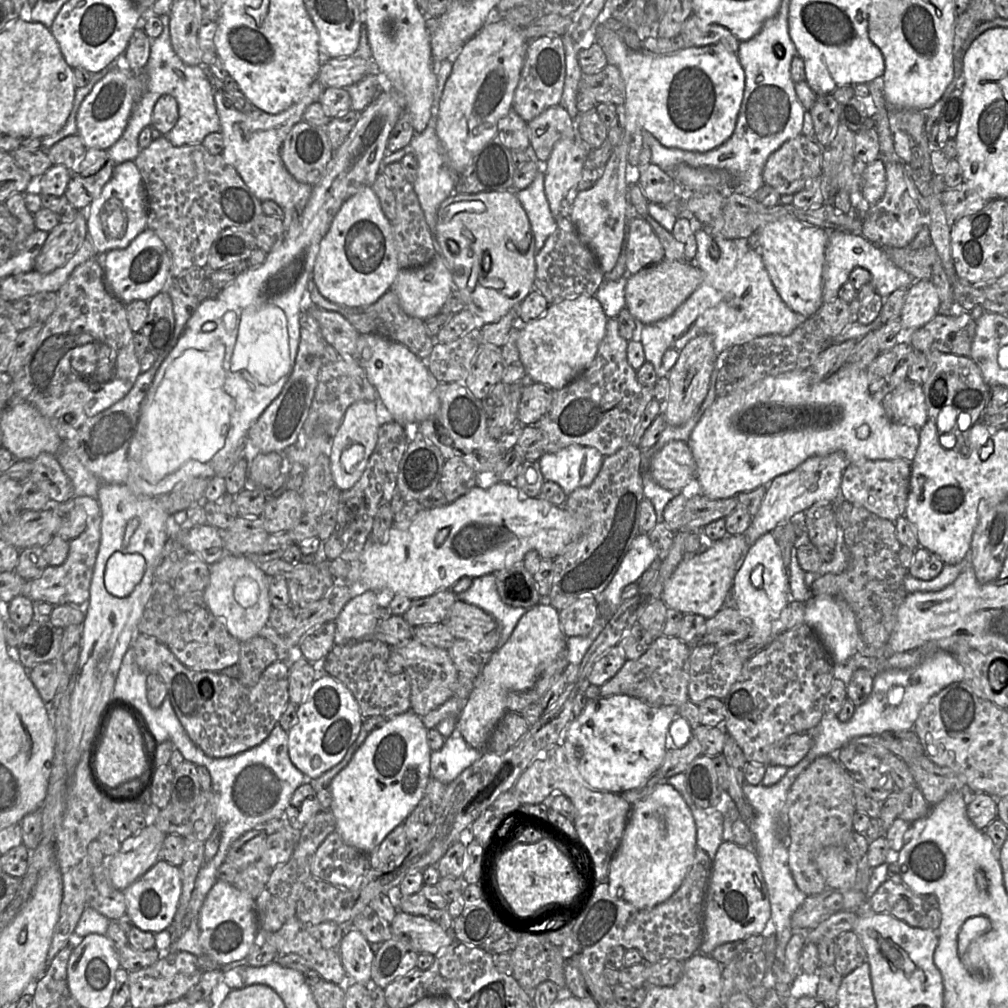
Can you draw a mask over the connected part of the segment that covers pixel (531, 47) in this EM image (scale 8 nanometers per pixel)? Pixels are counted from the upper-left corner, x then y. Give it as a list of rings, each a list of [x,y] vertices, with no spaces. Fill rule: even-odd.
[[[546,35],[529,41],[512,109],[525,122],[529,122],[547,108],[560,104],[565,76],[566,62],[562,36]]]

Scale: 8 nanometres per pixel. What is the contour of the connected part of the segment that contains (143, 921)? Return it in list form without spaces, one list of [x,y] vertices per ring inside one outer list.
[[[159,859],[141,878],[123,892],[126,900],[126,914],[142,931],[153,934],[168,929],[172,924],[182,891],[181,872],[164,859]]]

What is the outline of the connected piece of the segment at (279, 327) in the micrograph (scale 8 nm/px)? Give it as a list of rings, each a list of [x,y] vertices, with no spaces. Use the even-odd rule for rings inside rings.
[[[275,305],[245,308],[241,313],[231,371],[247,370],[259,383],[269,385],[290,369],[289,336],[284,311]]]

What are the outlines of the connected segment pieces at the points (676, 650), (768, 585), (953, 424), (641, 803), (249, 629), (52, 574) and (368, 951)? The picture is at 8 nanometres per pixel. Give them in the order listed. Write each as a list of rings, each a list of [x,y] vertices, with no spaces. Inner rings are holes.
[[[661,635],[637,660],[627,660],[618,673],[600,687],[600,697],[626,695],[653,706],[679,708],[688,701],[691,645],[676,637]]]
[[[771,532],[763,534],[749,548],[735,575],[732,592],[735,607],[751,625],[750,636],[760,637],[767,644],[772,642],[778,636],[774,634],[774,620],[779,618],[783,608],[794,599],[790,591],[788,569],[783,564],[781,551]]]
[[[940,351],[923,353],[926,356],[928,373],[921,385],[927,406],[928,418],[936,423],[937,430],[940,426],[945,429],[945,434],[940,434],[940,442],[945,448],[956,445],[955,428],[959,431],[969,430],[973,424],[982,419],[982,412],[986,407],[989,395],[989,386],[984,381],[980,369],[970,356],[947,354]],[[958,415],[964,417],[962,422],[957,422]]]
[[[666,782],[632,805],[621,841],[607,875],[612,895],[638,909],[651,909],[668,900],[680,887],[694,858],[696,826],[681,795]]]
[[[225,554],[210,565],[210,579],[203,591],[206,607],[240,643],[257,635],[267,624],[272,604],[269,576],[245,555]]]
[[[101,513],[88,519],[85,530],[69,541],[69,552],[66,560],[57,566],[48,565],[40,577],[28,580],[25,594],[33,602],[48,602],[53,606],[72,604],[84,607],[90,597],[90,585],[101,538]]]
[[[346,929],[341,941],[341,961],[352,982],[370,984],[374,946],[357,929]]]

